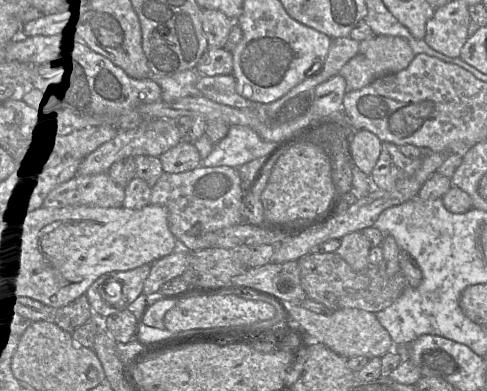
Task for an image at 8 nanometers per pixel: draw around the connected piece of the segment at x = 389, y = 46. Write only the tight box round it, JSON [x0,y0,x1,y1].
[339,34,414,92]

